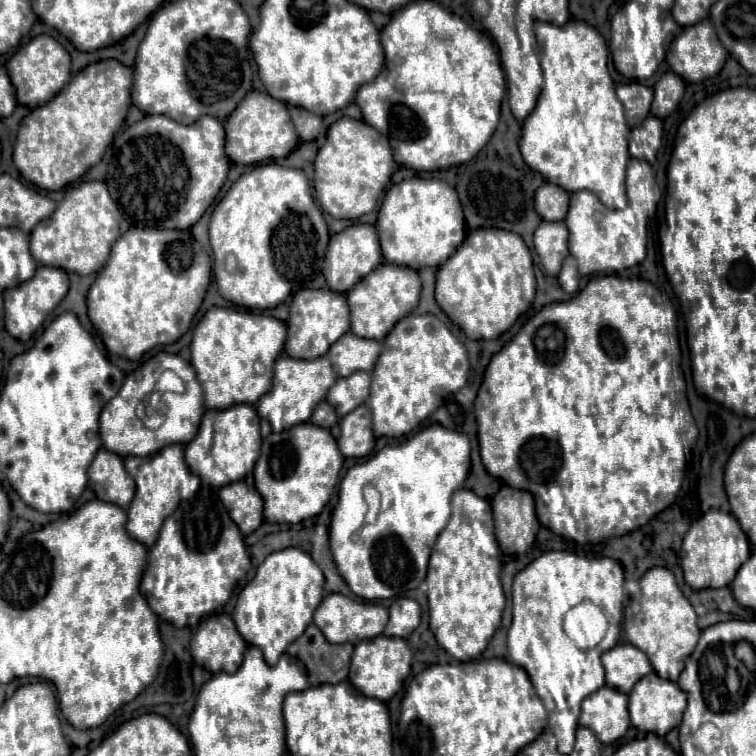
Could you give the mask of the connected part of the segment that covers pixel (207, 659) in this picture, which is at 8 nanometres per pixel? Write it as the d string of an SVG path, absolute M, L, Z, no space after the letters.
M213 614L205 618L191 640L195 664L209 672L237 672L247 650L247 642L237 632L233 618Z

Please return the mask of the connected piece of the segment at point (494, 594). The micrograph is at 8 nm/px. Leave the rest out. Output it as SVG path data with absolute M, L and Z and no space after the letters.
M461 488L451 500L451 520L439 534L425 581L429 594L429 626L441 648L461 662L475 660L501 624L505 594L501 588L501 550L493 534L491 504Z

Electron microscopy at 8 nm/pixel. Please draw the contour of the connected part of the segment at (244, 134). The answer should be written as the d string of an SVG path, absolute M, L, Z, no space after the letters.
M257 90L249 92L249 96L245 96L245 100L241 100L241 104L233 110L233 114L225 122L225 132L227 132L227 144L225 144L227 156L231 158L233 164L245 164L245 166L263 160L285 158L299 144L299 136L289 118L287 104Z

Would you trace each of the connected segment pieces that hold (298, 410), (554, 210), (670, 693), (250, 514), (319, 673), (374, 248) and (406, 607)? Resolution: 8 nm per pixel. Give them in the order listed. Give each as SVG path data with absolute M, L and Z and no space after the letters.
M279 356L275 362L273 388L257 402L257 414L271 424L273 432L283 432L285 428L293 428L293 424L303 424L311 418L315 406L327 396L327 390L335 384L335 380L337 376L333 366L325 356L317 360L295 360L291 356Z
M545 182L537 190L537 200L535 200L537 214L549 222L561 222L567 216L569 198L571 198L571 194L567 190L563 190L561 186L555 186L551 182Z
M655 672L641 678L633 690L629 692L629 714L631 724L639 732L653 732L659 738L663 738L669 730L677 728L683 720L683 712L687 708L687 694L671 680L661 680Z
M247 482L227 484L219 490L219 500L229 510L231 518L239 526L241 534L251 534L263 522L263 500L261 494Z
M311 624L287 652L305 666L311 686L339 684L347 680L353 644L329 644L321 630Z
M355 224L345 228L339 234L331 236L329 242L329 252L325 254L325 268L323 268L323 276L327 280L327 286L333 292L349 292L349 288L353 288L353 284L357 284L357 280L365 278L371 270L375 270L381 264L381 246L379 246L379 238L377 238L377 230L371 224Z
M399 598L389 608L389 624L385 626L385 636L407 638L421 622L421 608L411 598Z

